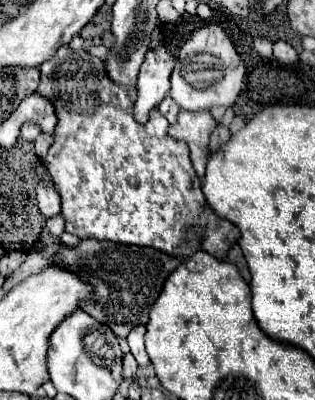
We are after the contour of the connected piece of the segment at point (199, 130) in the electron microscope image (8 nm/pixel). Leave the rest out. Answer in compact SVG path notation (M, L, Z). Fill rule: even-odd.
M181 111L177 123L169 127L169 135L177 141L185 141L191 149L191 163L195 173L203 179L205 163L209 157L209 137L217 129L217 121L209 111L187 113Z

